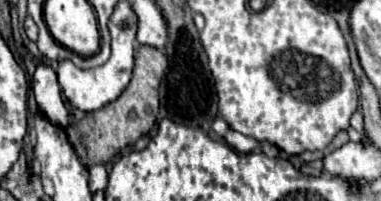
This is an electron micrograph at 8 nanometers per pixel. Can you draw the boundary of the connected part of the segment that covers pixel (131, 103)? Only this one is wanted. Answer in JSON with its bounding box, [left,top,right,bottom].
[66,46,168,166]

